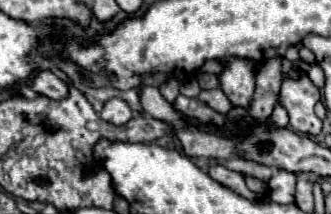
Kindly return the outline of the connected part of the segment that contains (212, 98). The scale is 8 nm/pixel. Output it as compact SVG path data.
M220 87L216 89L208 89L208 91L200 91L198 99L202 99L204 103L208 103L212 109L216 109L218 113L228 113L230 109L234 109L234 105L228 101L228 97L224 95L224 91Z

